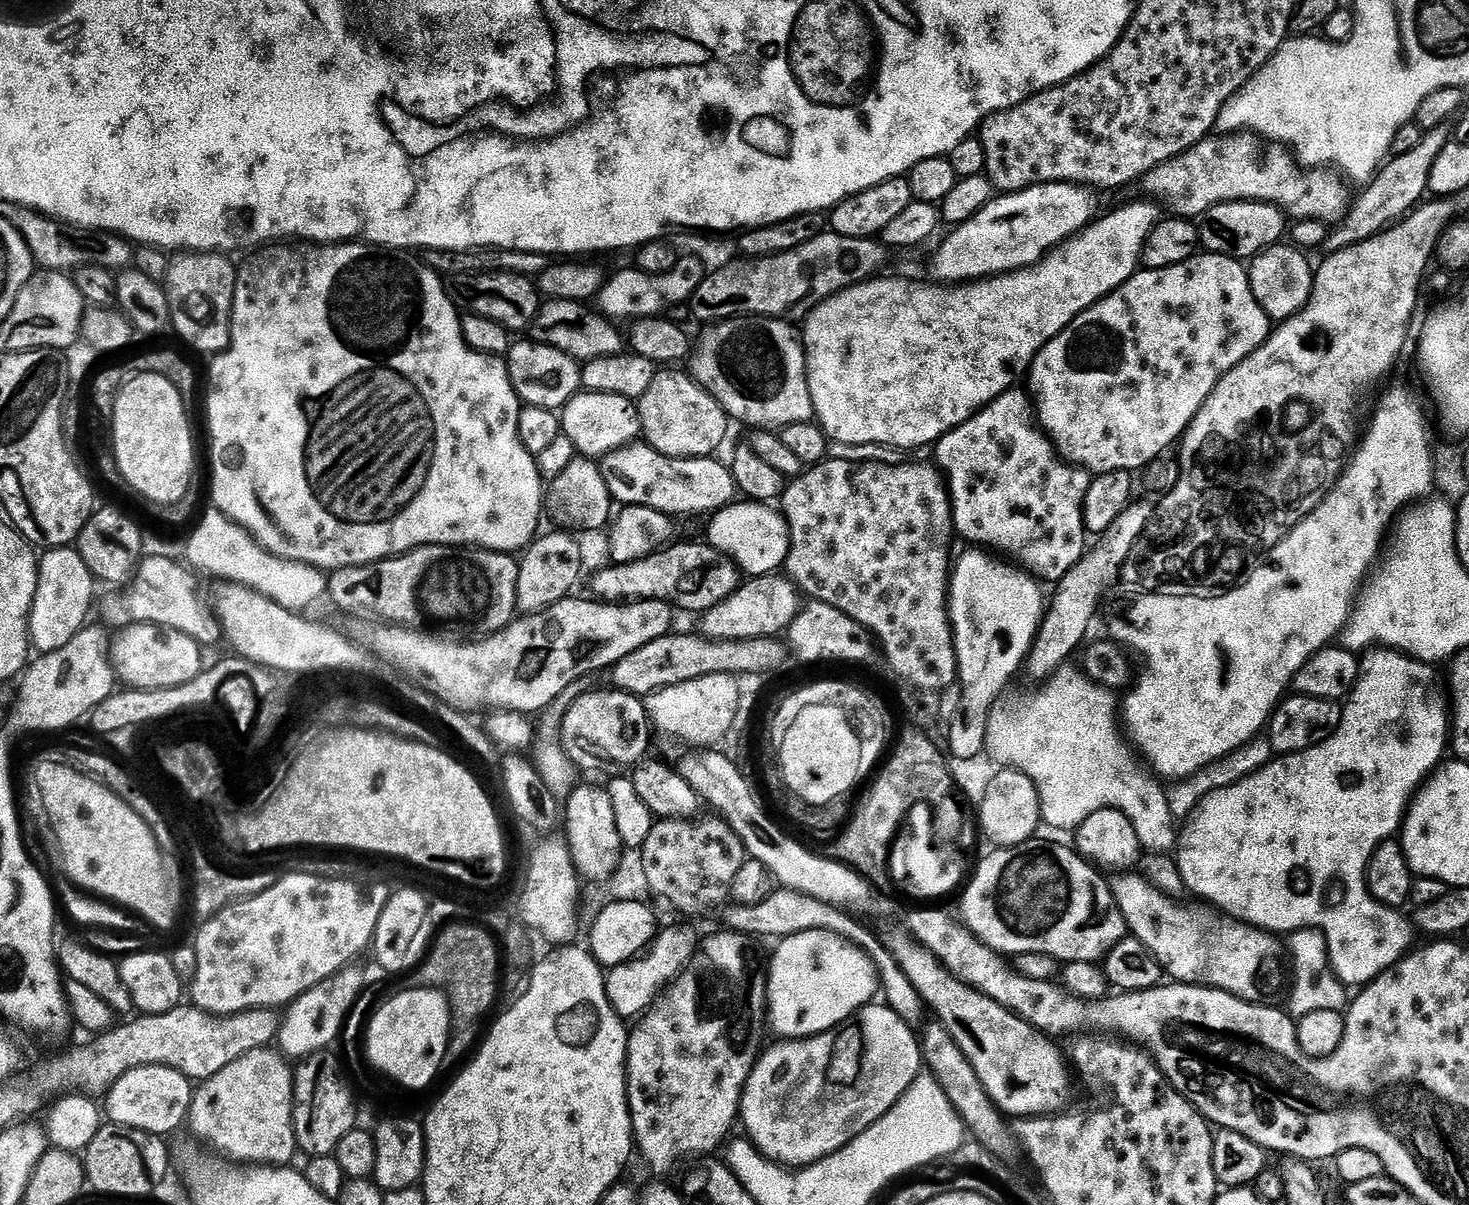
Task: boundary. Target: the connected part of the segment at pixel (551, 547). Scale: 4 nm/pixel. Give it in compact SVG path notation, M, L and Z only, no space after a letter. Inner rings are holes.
M564 530L556 531L560 532L552 532L549 536L541 535L533 540L519 557L520 577L516 606L521 613L544 613L547 608L565 599L571 593L568 591L580 580L580 571L584 568L584 552L575 540L577 537Z

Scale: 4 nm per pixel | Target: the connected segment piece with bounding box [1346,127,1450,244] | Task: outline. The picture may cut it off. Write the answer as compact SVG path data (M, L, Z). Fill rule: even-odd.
M1443 127L1427 129L1420 144L1415 148L1406 153L1397 153L1381 165L1365 187L1367 189L1364 194L1357 201L1353 201L1346 215L1349 220L1356 220L1356 244L1368 240L1392 223L1403 219L1423 201L1428 192L1429 172L1433 168L1434 159L1438 158L1438 154L1450 142L1449 135L1447 137L1444 133Z

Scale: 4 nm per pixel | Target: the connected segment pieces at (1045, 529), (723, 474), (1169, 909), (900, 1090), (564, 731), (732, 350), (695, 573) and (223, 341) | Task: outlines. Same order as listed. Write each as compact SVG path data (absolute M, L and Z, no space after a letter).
M1016 391L1003 392L997 400L987 404L986 407L977 412L975 416L970 417L964 424L959 424L954 430L947 432L941 440L937 440L934 460L938 465L939 471L946 477L946 487L952 501L952 523L959 535L961 532L966 539L973 540L976 543L973 545L987 546L989 549L1001 548L1002 551L1009 552L1013 556L1009 556L1013 561L1019 562L1027 571L1039 577L1041 581L1052 580L1052 582L1059 582L1067 572L1073 570L1074 566L1078 566L1078 562L1083 559L1086 553L1086 545L1084 546L1084 538L1086 539L1084 503L1094 476L1087 468L1081 468L1058 455L1051 439L1041 431L1037 421L1034 419L1034 404L1030 399L1029 393L1027 391L1025 391L1026 393Z
M637 442L611 452L599 465L617 505L640 505L671 518L690 516L694 512L713 514L737 499L738 489L731 467L716 459L699 456L683 460L662 454L647 442Z
M1124 872L1116 880L1112 880L1113 903L1120 908L1124 916L1129 933L1144 943L1150 954L1160 964L1165 973L1168 972L1173 981L1186 984L1200 984L1210 988L1220 988L1237 996L1238 999L1248 1000L1250 1003L1267 1005L1280 991L1286 988L1286 952L1273 933L1263 928L1253 928L1231 918L1221 919L1219 915L1204 916L1199 920L1188 908L1180 905L1179 899L1173 898L1166 892L1155 888L1143 875L1134 872Z
M873 1002L866 1007L860 1009L855 1016L844 1021L839 1028L830 1032L819 1032L816 1036L807 1036L804 1040L785 1040L776 1042L772 1049L765 1051L763 1055L757 1059L755 1068L748 1075L748 1081L744 1087L744 1093L740 1099L739 1123L744 1123L747 1139L752 1141L754 1147L760 1151L768 1160L773 1160L775 1164L782 1164L785 1168L793 1170L804 1168L807 1164L817 1164L822 1158L832 1156L838 1150L846 1147L854 1138L858 1138L858 1134L862 1134L870 1126L874 1126L874 1122L878 1122L888 1113L891 1108L896 1105L902 1098L902 1094L906 1094L909 1086L916 1081L916 1077L922 1072L922 1044L914 1033L913 1025L906 1023L902 1018L898 1018L898 1014L894 1014L894 1010L888 1007L884 1002Z
M609 690L610 692L588 692L585 696L580 696L576 701L573 702L572 705L568 708L568 713L564 716L564 725L560 728L560 736L562 739L562 747L564 752L569 757L569 759L574 763L577 769L582 770L585 768L588 772L612 772L608 774L620 774L625 770L624 768L630 768L630 770L635 769L638 764L641 763L649 754L648 747L652 744L652 732L654 733L654 725L652 721L649 719L648 712L645 708L645 701L641 699L641 697L632 695L629 692L623 692L619 690Z
M750 316L747 318L737 318L735 320L722 320L713 323L704 332L704 337L701 338L701 344L698 344L698 351L691 357L690 374L698 383L703 384L707 388L708 393L712 395L717 404L720 404L728 412L729 417L733 421L741 420L744 424L753 424L753 429L756 430L782 430L791 424L807 424L813 419L814 411L812 407L812 394L808 385L808 358L806 349L802 343L801 337L791 328L789 321L784 318L761 318L759 316Z
M707 542L676 544L649 554L632 564L615 564L604 568L592 580L593 597L604 602L635 602L637 600L666 600L679 608L689 608L703 614L718 606L742 583L742 572L735 561L725 558Z
M202 252L199 254L180 254L176 261L166 268L166 291L171 299L175 312L174 332L177 332L186 343L200 352L220 354L232 343L232 307L238 279L237 265L232 265L227 255L218 252Z

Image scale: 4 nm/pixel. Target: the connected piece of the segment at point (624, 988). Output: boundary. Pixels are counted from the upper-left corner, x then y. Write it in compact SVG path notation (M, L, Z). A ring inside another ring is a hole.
M688 924L661 929L646 955L611 967L605 975L607 997L621 1019L637 1019L655 1005L659 994L669 987L696 958L700 948L698 932Z

